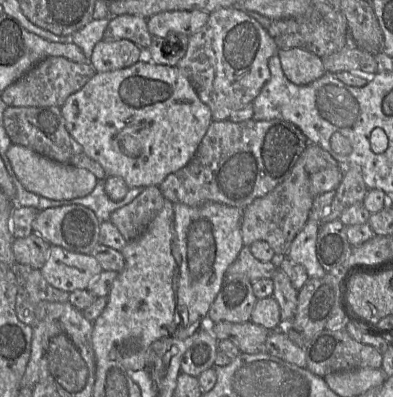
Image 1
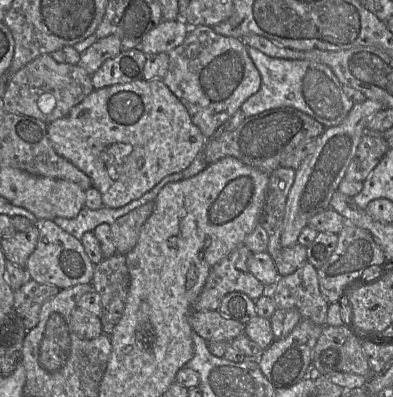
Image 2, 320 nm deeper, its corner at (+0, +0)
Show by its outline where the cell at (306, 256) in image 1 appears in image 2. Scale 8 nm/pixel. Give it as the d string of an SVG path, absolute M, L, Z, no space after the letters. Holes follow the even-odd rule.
M308 261L302 264L290 275L279 277L273 287L268 288L276 309L296 309L301 319L308 319L312 322L326 326L326 314L329 303L323 298L318 282L317 269Z

